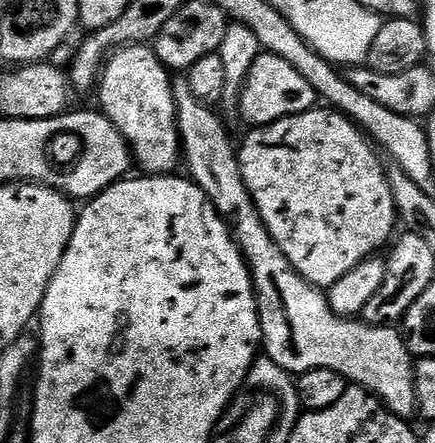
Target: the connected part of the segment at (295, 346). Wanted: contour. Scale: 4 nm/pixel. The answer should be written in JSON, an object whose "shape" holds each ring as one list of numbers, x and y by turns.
{"shape":[[179,76,173,82,175,97,175,123,179,129,179,144,182,157,185,159,185,170,192,182,196,182,205,192,205,196,215,205,215,210,223,218,227,230,231,233,243,259,251,269,251,283,255,286,255,299,259,309,259,332,261,346,265,354,276,362,281,369,298,376,313,368,333,368,341,372,348,383,361,386,374,394,389,412,398,418,414,419,417,414,417,396,415,395,415,368,413,355,407,348,404,335,391,326,368,326,362,320,341,318,334,314,327,303,326,293,322,289,310,286,309,283,289,264,285,252,277,248,277,240,269,236,269,228,265,228,265,220,255,207,255,201,249,196,249,188,245,188,245,180,241,176,239,155,236,143,231,143,223,122,214,114,208,103,193,96,193,88,189,88,186,77]]}

